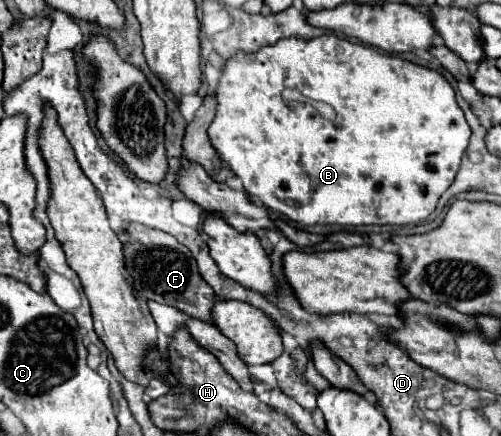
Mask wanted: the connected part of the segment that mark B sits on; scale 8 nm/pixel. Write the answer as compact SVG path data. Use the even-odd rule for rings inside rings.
M320 35L314 39L298 39L298 37L286 37L280 39L276 45L260 47L254 53L242 53L238 51L234 57L230 57L222 69L222 75L218 79L218 87L214 91L216 97L216 115L208 127L208 137L212 147L216 149L220 161L230 167L230 171L242 179L246 193L260 197L260 201L282 213L294 223L300 223L304 227L310 225L408 225L418 223L426 219L440 199L440 195L452 185L458 169L460 159L468 147L470 139L470 127L464 119L462 109L456 103L454 89L450 83L438 73L428 67L416 65L412 61L380 53L378 49L372 49L368 45L362 45L352 39L342 39L336 35ZM314 103L328 103L334 107L336 117L324 119Z

